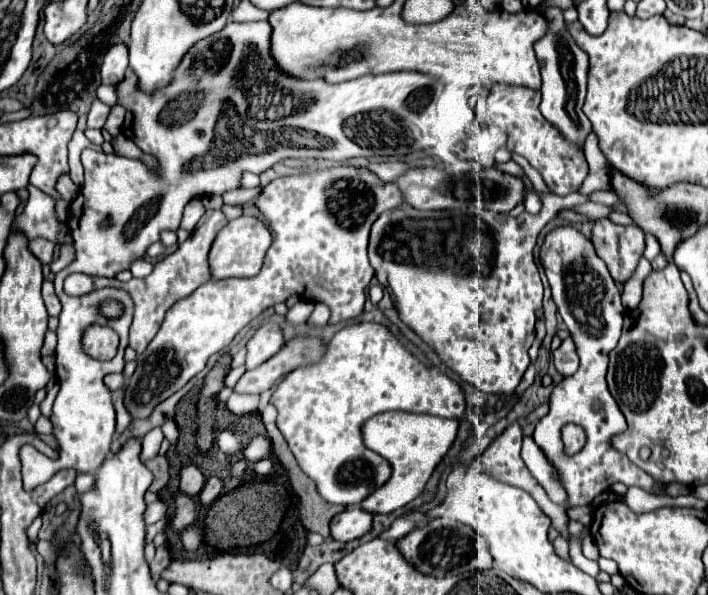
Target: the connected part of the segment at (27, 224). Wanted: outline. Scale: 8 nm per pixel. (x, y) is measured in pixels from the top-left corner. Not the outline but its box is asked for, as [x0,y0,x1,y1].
[12,188,60,242]

